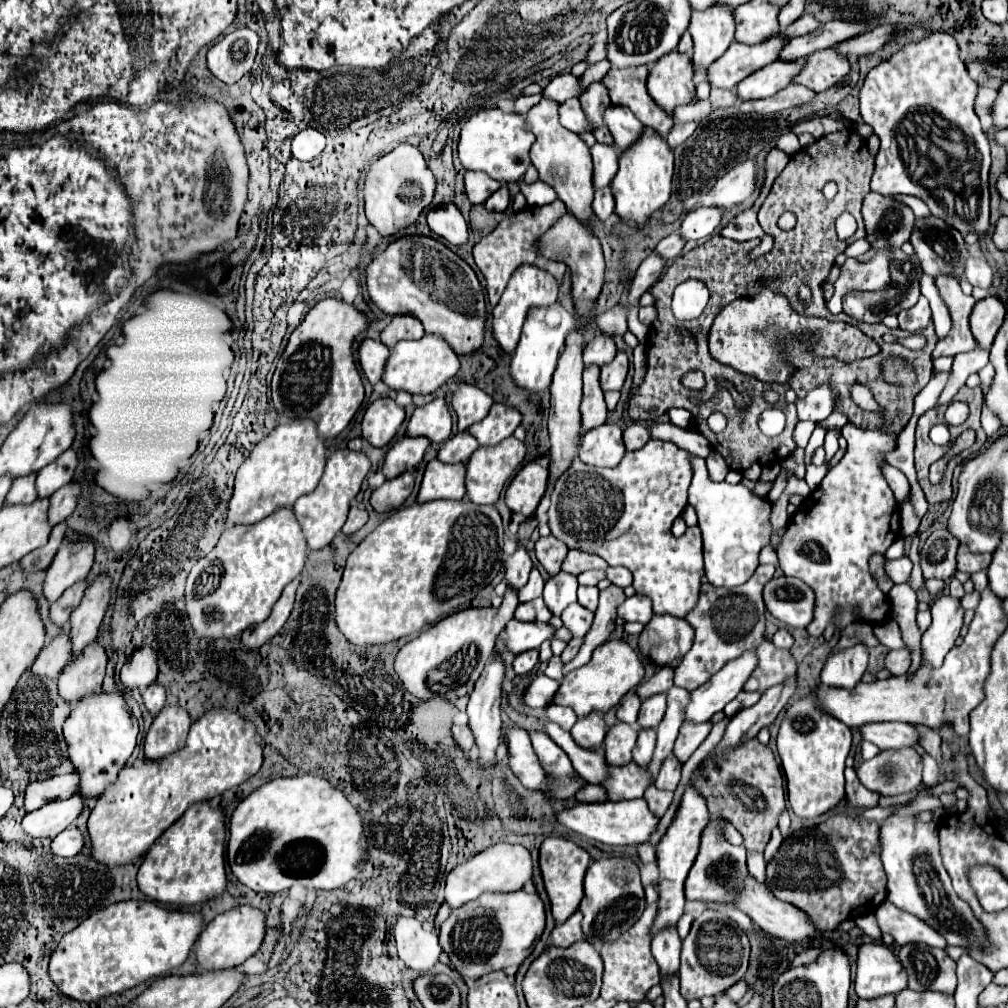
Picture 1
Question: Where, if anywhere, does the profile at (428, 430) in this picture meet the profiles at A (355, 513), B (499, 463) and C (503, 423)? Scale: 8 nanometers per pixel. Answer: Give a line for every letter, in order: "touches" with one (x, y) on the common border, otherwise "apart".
A: apart
B: apart
C: apart

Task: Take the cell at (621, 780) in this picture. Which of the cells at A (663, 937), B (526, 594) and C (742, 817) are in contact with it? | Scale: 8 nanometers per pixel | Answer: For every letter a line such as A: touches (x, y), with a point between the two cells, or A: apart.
A: apart
B: apart
C: apart

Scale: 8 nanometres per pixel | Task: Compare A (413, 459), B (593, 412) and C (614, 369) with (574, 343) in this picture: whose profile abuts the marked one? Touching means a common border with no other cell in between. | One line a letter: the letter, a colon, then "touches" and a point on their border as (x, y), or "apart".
A: apart
B: touches (580, 403)
C: apart

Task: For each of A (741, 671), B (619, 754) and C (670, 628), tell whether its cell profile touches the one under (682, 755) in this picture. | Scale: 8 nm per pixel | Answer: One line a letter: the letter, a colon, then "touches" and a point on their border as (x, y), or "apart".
A: touches (696, 723)
B: apart
C: apart

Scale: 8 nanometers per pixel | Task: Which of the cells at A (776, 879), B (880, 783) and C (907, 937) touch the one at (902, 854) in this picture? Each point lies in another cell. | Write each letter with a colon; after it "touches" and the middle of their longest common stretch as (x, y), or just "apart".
A: touches (882, 862)
B: apart
C: touches (918, 919)

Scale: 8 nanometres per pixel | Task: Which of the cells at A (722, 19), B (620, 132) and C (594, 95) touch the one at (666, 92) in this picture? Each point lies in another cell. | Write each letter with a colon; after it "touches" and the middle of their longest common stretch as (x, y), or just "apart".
A: touches (691, 61)
B: apart
C: apart

